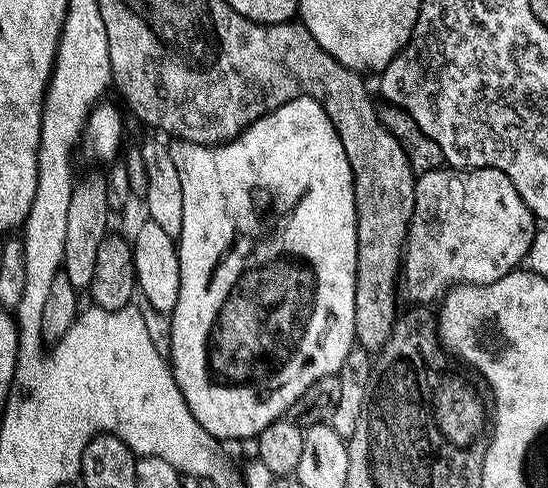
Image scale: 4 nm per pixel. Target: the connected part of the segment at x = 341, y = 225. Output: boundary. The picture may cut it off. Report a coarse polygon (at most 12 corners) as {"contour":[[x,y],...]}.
{"contour":[[311,97],[184,191],[168,364],[219,442],[355,348],[354,176]]}

